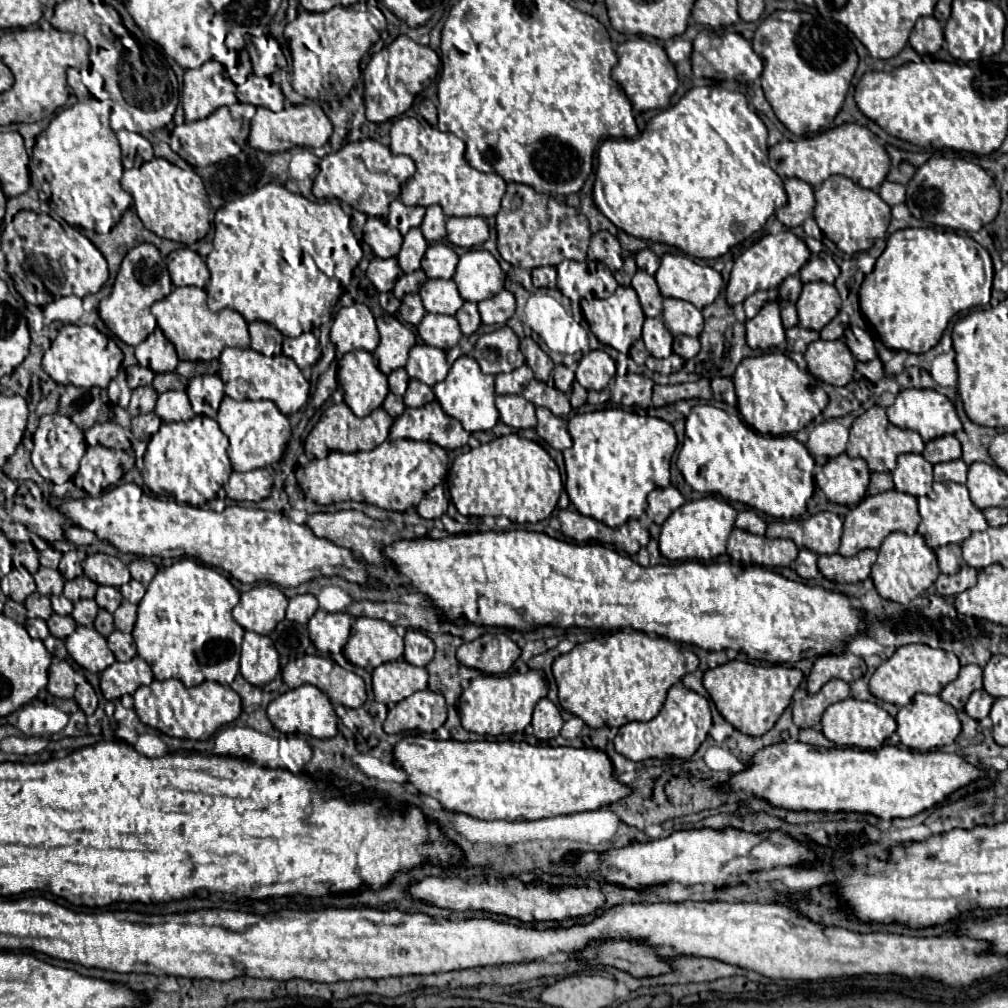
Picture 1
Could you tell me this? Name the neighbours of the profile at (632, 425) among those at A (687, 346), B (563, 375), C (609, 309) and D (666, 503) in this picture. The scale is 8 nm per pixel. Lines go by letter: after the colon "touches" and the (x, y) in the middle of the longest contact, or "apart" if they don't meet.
A: apart
B: apart
C: apart
D: touches (650, 492)

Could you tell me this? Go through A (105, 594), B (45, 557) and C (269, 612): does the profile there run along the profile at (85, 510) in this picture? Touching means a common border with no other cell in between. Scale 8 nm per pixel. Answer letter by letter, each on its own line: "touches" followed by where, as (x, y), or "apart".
A: apart
B: apart
C: touches (273, 584)

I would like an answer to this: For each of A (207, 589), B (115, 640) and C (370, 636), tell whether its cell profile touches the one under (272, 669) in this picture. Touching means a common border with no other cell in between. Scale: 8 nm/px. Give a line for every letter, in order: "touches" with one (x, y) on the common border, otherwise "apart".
A: touches (240, 651)
B: apart
C: apart

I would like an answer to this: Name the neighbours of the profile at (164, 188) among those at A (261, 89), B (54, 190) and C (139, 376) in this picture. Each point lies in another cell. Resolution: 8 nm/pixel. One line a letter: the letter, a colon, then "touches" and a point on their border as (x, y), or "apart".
A: apart
B: touches (125, 189)
C: apart

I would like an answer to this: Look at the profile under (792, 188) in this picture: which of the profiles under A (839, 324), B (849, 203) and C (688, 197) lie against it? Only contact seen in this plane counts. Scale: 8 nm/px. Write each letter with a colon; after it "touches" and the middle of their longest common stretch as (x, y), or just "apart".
A: apart
B: touches (815, 201)
C: touches (786, 196)

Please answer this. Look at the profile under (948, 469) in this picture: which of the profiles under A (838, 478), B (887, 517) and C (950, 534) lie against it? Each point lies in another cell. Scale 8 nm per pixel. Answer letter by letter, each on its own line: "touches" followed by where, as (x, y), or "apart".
A: apart
B: apart
C: touches (950, 481)

